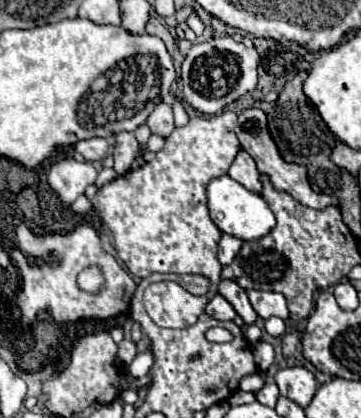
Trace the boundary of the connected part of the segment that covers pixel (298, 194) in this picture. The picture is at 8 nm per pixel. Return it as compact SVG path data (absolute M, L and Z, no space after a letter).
M257 108L243 110L239 114L239 122L237 122L235 132L237 132L237 138L239 138L241 146L245 148L245 152L249 152L249 156L255 160L259 172L265 174L265 176L269 176L273 188L291 194L297 202L301 202L301 204L305 204L309 208L315 208L315 210L323 210L327 206L339 206L335 196L327 196L327 194L315 192L311 188L311 184L307 180L305 166L301 166L301 164L289 164L289 162L281 160L281 152L277 152L277 144L273 144L273 138L271 138L269 128L267 128L267 116L265 116L263 110L257 110Z

